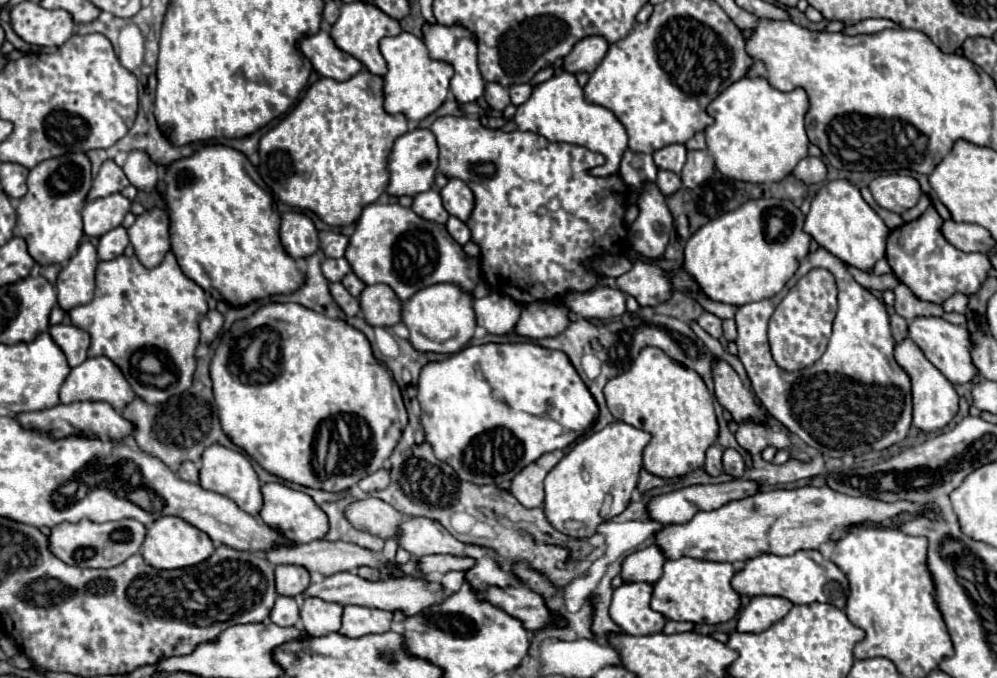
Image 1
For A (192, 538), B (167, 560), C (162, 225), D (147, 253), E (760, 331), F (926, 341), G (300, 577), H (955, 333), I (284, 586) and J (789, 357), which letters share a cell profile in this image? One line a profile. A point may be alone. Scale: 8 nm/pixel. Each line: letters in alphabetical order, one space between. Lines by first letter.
A B
C D
E
F H
G I
J

